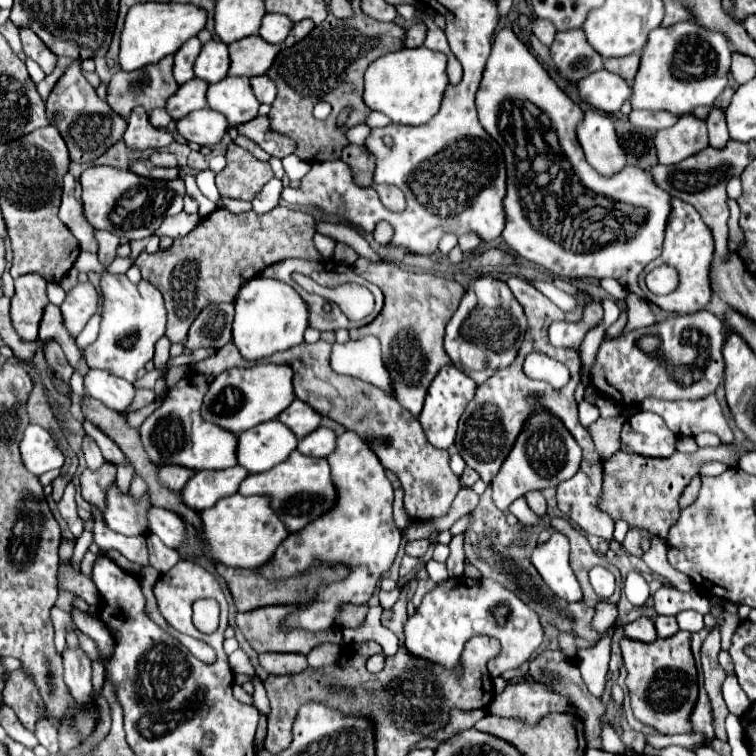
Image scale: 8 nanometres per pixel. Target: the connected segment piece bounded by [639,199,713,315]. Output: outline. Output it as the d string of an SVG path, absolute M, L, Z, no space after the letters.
M673 199L673 211L669 215L667 229L665 229L663 253L659 255L657 261L649 263L647 267L657 267L659 263L671 265L679 273L679 285L677 285L677 289L673 293L665 295L665 297L659 297L659 295L653 295L653 293L645 291L643 275L649 271L647 267L641 273L641 277L639 277L639 285L641 285L647 301L657 305L657 307L661 307L663 311L679 313L679 315L695 313L695 311L703 309L709 303L709 299L711 299L711 287L709 287L709 265L711 265L711 259L713 259L713 237L711 237L709 227L705 227L699 211L695 211L695 207L691 207L689 203L685 203L681 199Z

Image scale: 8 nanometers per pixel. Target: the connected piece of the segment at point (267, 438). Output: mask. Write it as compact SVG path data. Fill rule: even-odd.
M277 419L247 429L237 439L237 463L249 473L273 469L297 447L297 437Z

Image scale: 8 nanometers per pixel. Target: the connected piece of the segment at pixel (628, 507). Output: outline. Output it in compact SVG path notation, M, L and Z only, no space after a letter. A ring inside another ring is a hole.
M737 445L707 447L697 453L675 453L667 459L643 459L643 455L631 455L617 451L613 457L603 461L603 495L599 499L599 509L607 511L615 521L623 519L629 527L639 527L649 531L653 537L667 539L669 529L679 519L679 497L689 481L699 473L699 467L707 461L733 463Z

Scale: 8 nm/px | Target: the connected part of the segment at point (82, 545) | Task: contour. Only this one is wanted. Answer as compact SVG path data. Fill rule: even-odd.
M83 531L83 535L81 535L81 537L77 539L77 543L75 543L75 553L73 553L73 557L71 557L71 563L73 563L75 567L79 567L83 555L85 555L85 551L89 549L91 543L93 543L93 533L91 533L91 531Z

